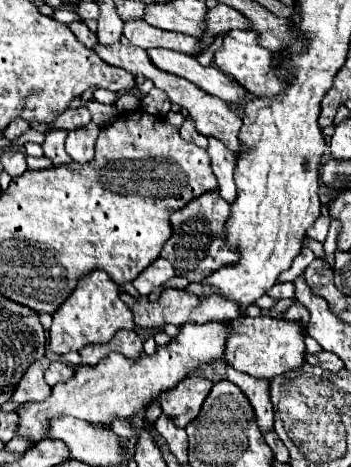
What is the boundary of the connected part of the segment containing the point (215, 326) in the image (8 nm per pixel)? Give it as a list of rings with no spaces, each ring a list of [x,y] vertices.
[[[208,321],[208,325],[186,323],[178,329],[178,335],[170,339],[168,345],[158,345],[154,355],[142,353],[138,359],[130,361],[118,353],[110,353],[98,365],[80,365],[76,373],[66,383],[58,383],[52,387],[48,399],[40,403],[26,403],[18,413],[18,437],[28,441],[46,439],[46,421],[50,417],[72,415],[78,419],[86,419],[88,423],[110,425],[114,419],[126,419],[144,413],[144,409],[158,401],[162,393],[174,389],[178,381],[186,379],[190,373],[198,371],[202,365],[208,365],[216,359],[222,359],[222,351],[226,351],[226,337],[230,335],[230,321]]]

